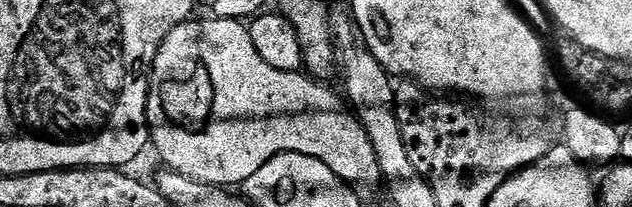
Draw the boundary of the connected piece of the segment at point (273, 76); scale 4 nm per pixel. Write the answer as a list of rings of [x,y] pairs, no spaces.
[[[210,16],[209,21],[197,21],[198,19],[190,19],[184,21],[179,27],[175,27],[175,31],[171,31],[171,35],[167,35],[167,39],[163,39],[163,47],[159,47],[159,55],[153,64],[153,71],[149,74],[149,136],[151,138],[152,148],[157,148],[159,156],[165,160],[164,164],[170,169],[174,169],[179,175],[187,175],[187,179],[195,179],[204,185],[215,185],[218,187],[237,187],[244,186],[247,179],[251,179],[251,175],[255,175],[255,171],[259,171],[259,167],[263,167],[263,163],[267,163],[271,159],[275,159],[280,153],[298,153],[299,155],[307,155],[311,159],[319,159],[323,163],[327,163],[327,167],[331,167],[331,171],[335,171],[335,175],[339,180],[345,182],[346,185],[354,190],[362,191],[361,189],[373,189],[376,185],[382,184],[381,172],[379,171],[379,159],[375,159],[375,147],[371,147],[371,139],[367,139],[367,131],[362,127],[361,121],[347,108],[346,102],[333,89],[328,89],[330,86],[326,82],[316,80],[304,72],[288,73],[287,71],[275,71],[263,58],[260,57],[259,51],[255,51],[255,43],[251,43],[251,35],[248,28],[240,21],[228,21],[227,19],[219,19],[218,17]]]

